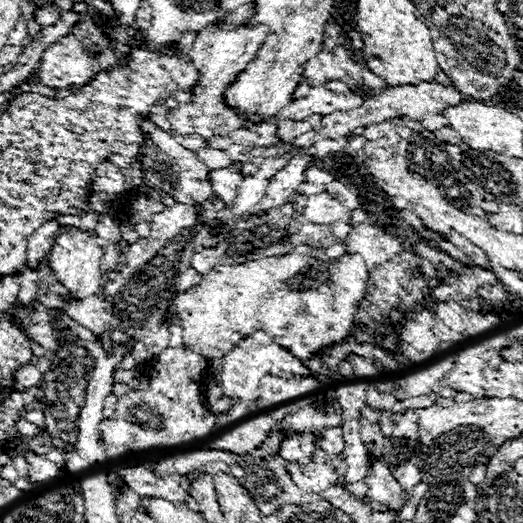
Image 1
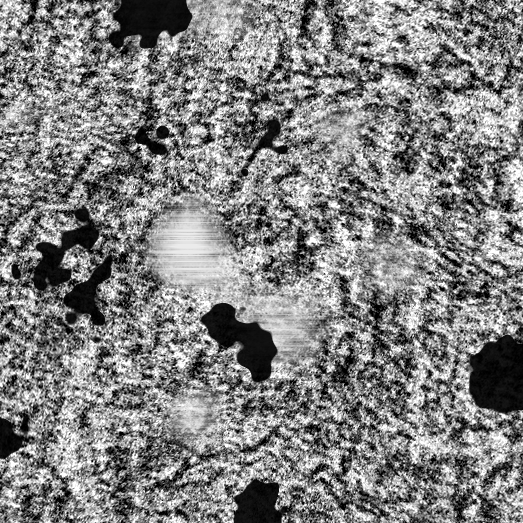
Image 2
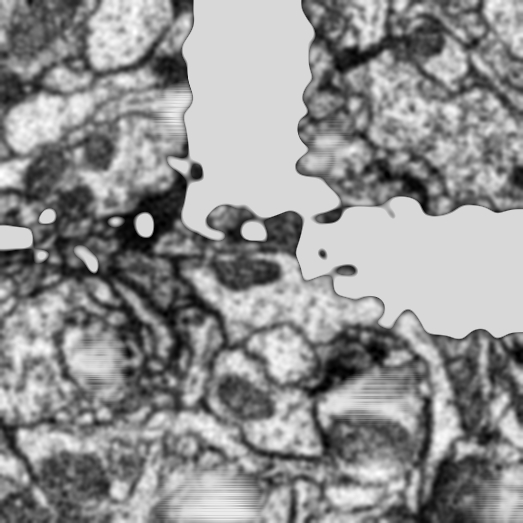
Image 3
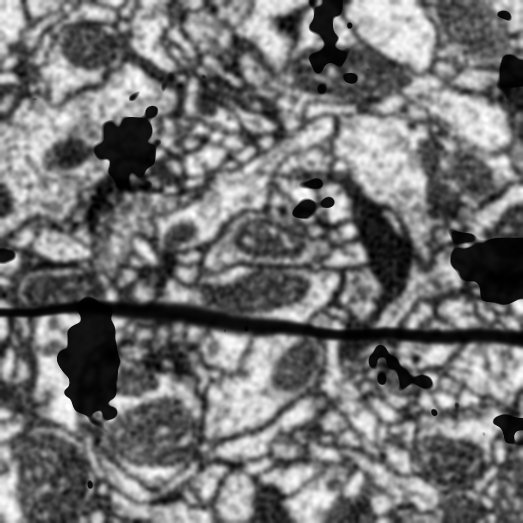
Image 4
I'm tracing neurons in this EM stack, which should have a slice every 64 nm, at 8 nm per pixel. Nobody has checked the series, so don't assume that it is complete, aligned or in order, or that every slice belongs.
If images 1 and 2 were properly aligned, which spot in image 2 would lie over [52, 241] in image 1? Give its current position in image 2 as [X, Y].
[37, 226]

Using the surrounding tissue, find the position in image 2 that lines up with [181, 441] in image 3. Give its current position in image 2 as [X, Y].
[336, 427]

